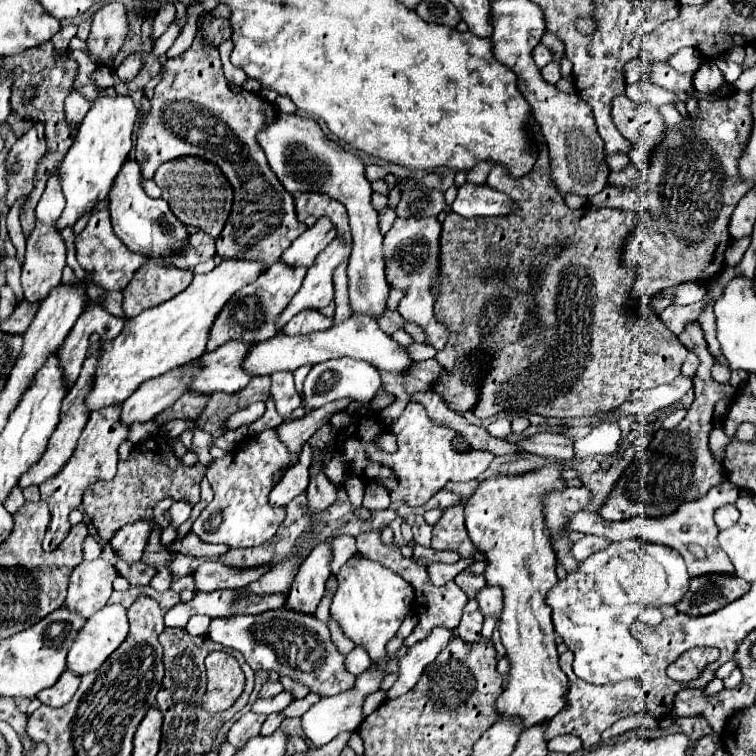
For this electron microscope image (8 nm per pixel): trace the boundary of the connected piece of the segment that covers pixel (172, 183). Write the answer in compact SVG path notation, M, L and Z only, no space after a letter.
M176 159L176 161L164 163L156 171L154 181L164 191L162 199L166 199L170 203L172 213L184 225L200 227L202 231L206 231L212 237L220 235L220 231L226 223L226 217L230 213L230 207L232 207L232 187L220 169L208 169L204 173L182 173L182 159Z

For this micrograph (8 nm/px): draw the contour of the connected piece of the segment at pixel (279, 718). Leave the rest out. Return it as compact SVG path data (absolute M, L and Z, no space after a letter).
M272 713L272 715L268 715L266 721L264 721L264 725L262 725L260 735L270 735L270 733L274 733L274 731L282 725L284 719L286 719L286 717L284 717L282 713Z

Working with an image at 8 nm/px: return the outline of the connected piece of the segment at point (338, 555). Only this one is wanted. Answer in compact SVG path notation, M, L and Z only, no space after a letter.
M350 535L336 538L332 544L332 561L330 568L333 575L339 573L340 567L357 551L356 539Z

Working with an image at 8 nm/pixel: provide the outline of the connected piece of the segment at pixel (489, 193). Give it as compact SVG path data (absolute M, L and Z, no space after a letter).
M464 183L458 189L458 197L452 203L452 211L462 217L496 217L508 215L514 211L514 203L500 191L494 191L488 185L470 185Z

